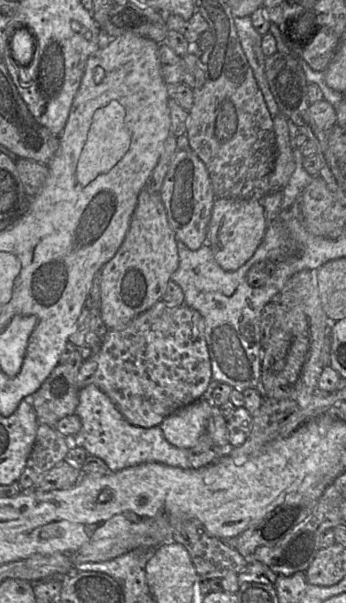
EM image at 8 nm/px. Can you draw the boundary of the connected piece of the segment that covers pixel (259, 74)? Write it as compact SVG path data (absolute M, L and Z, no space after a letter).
M234 17L234 23L242 49L253 70L254 77L263 94L267 108L274 117L280 114L265 74L266 56L262 52L262 36L254 28L250 17Z

